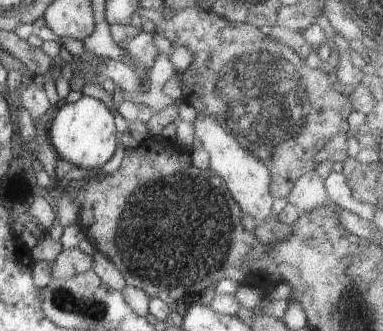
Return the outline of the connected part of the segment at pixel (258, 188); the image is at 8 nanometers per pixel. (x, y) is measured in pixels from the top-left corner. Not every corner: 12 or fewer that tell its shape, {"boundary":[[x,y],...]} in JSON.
{"boundary":[[216,115],[195,138],[242,214],[273,213],[271,175]]}

